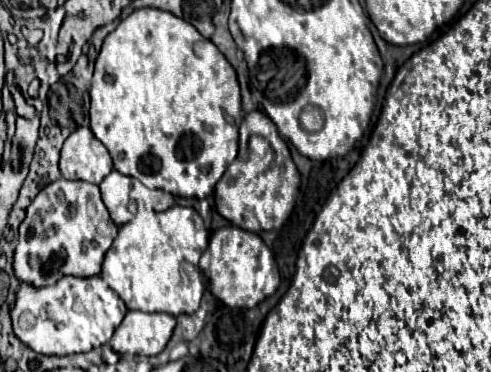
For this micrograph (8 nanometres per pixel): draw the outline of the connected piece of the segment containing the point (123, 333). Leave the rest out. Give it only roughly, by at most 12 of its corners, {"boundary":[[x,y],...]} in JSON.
{"boundary":[[128,312],[112,350],[156,356],[176,326],[170,314]]}

